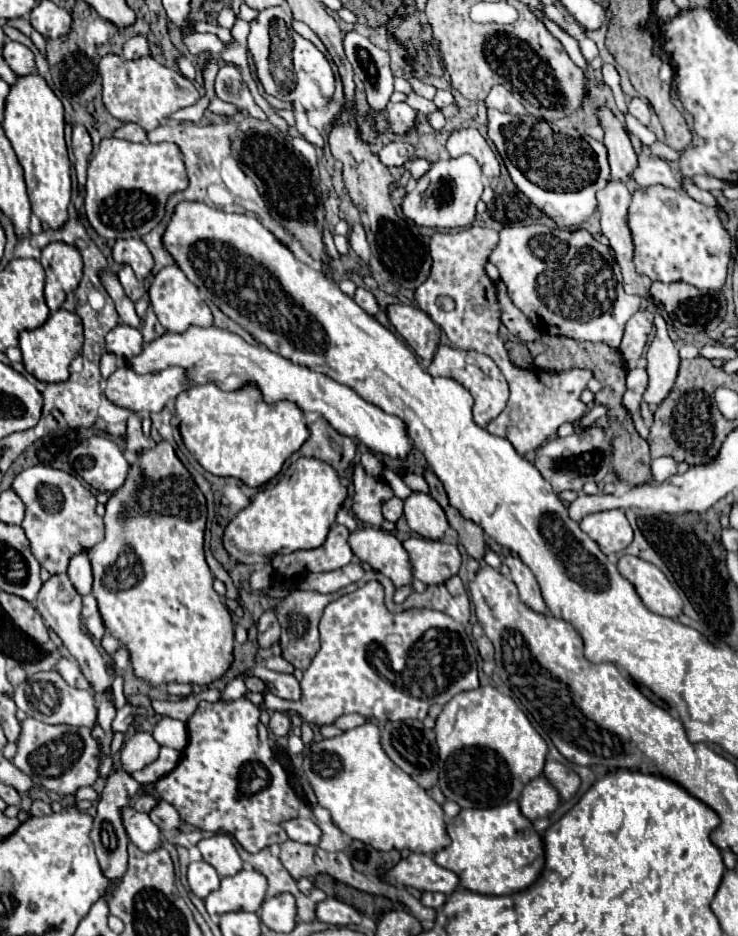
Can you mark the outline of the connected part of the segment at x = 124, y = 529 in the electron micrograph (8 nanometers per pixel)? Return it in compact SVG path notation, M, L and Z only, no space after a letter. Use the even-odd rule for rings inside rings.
M159 441L155 443L155 447L149 449L141 449L137 453L137 459L131 463L129 467L129 475L123 483L121 489L117 489L115 493L109 495L107 501L107 513L105 513L105 537L101 543L97 543L93 549L87 551L91 565L93 565L93 595L99 603L99 611L105 623L107 633L111 633L113 637L117 637L121 643L127 645L129 653L131 653L131 665L137 677L149 681L151 685L159 687L165 685L169 681L177 681L177 683L197 683L197 685L207 685L215 679L219 679L225 669L231 663L231 653L233 653L233 619L223 603L223 599L215 593L213 589L213 575L205 563L205 555L203 555L203 533L205 533L205 523L207 523L207 501L203 491L199 489L199 485L193 481L191 473L187 471L187 467L179 461L179 457L175 455L175 449L167 443L167 441Z

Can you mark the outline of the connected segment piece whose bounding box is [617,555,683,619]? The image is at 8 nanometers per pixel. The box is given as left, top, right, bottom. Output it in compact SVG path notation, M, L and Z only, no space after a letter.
M621 555L617 567L619 573L635 585L641 601L649 611L671 619L681 613L683 601L679 593L653 563L643 561L635 555Z

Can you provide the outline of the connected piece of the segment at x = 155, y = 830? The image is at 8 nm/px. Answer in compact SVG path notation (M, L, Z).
M133 807L121 809L121 819L125 825L125 831L129 839L141 849L141 851L155 851L161 841L159 827L149 819L147 813L137 813Z

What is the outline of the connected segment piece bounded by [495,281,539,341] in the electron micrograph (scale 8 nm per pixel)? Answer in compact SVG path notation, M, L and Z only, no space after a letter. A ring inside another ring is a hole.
M495 281L495 287L497 287L499 305L501 305L501 321L503 321L503 325L513 335L517 335L521 341L537 341L539 331L535 327L531 327L531 321L511 303L511 299L509 299L509 295L505 291L505 285L501 281Z

